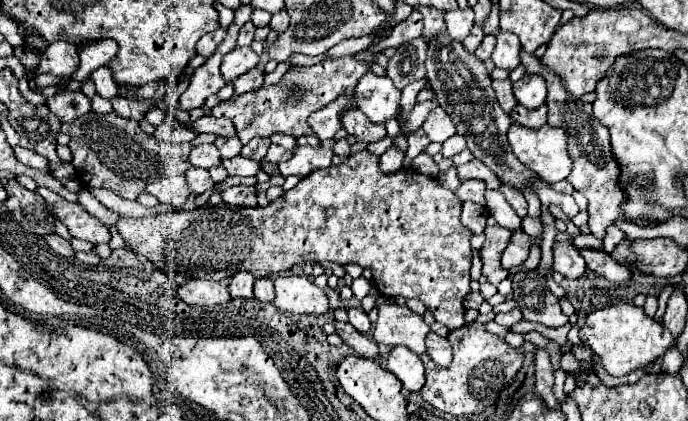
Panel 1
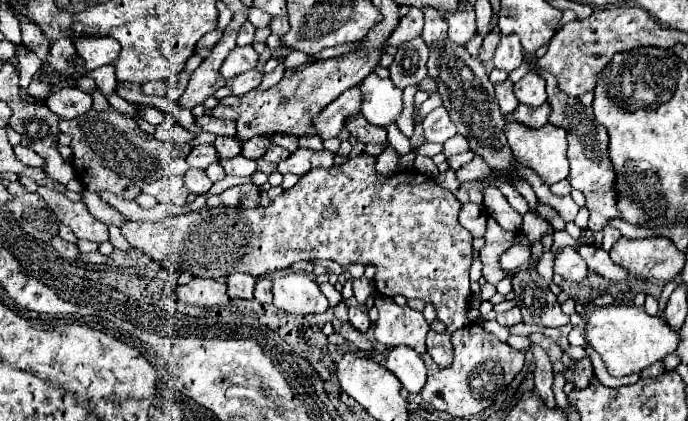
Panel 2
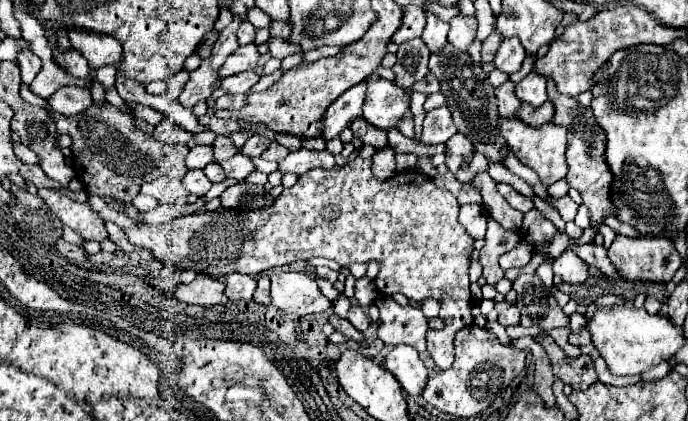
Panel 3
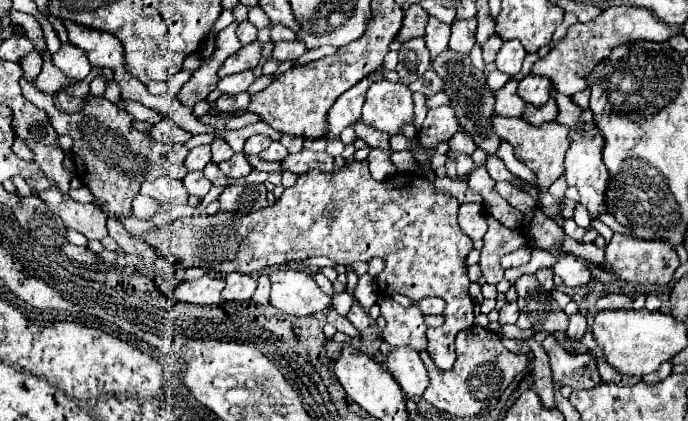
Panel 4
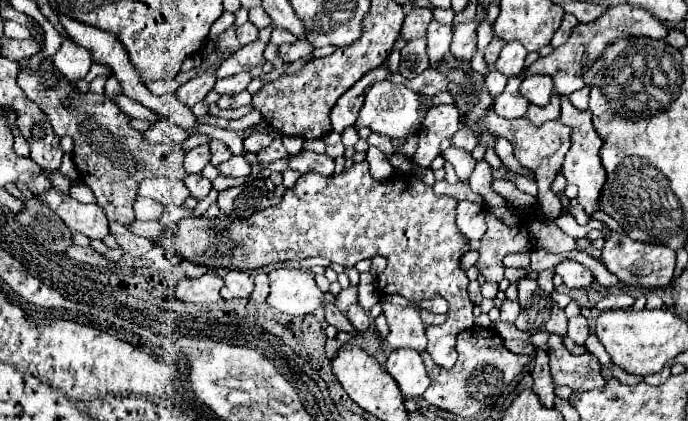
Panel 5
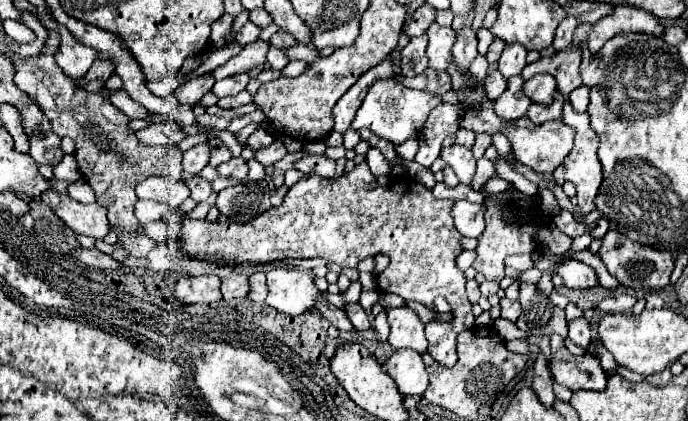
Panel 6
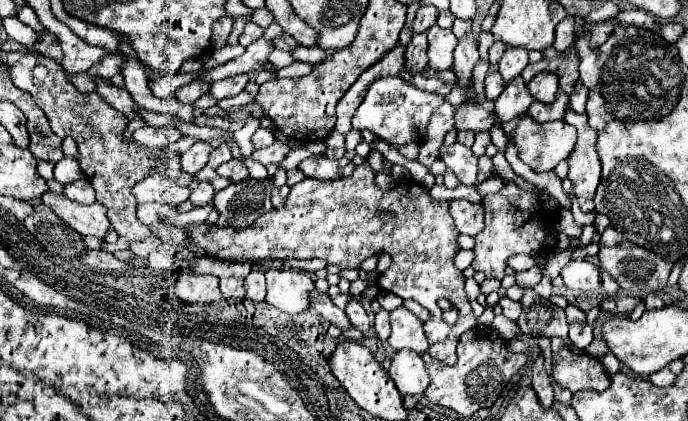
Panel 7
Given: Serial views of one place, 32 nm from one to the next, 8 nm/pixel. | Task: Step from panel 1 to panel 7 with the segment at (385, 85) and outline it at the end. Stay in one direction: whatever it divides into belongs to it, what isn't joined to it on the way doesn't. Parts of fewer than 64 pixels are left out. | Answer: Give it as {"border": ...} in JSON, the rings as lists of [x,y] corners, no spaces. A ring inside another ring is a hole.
{"border":[[[386,76],[372,82],[364,102],[358,106],[352,118],[352,126],[356,130],[370,130],[372,134],[386,140],[394,148],[402,148],[412,142],[422,142],[426,138],[430,118],[434,110],[438,110],[442,104],[444,96],[420,90],[414,84],[404,82],[400,76]]]}

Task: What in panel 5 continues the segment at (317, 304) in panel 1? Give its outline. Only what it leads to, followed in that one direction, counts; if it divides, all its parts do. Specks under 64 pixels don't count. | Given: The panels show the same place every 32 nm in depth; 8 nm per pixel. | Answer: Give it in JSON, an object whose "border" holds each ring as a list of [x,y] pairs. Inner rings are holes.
{"border":[[[278,268],[268,272],[270,278],[270,306],[296,306],[296,316],[320,310],[320,304],[335,303],[336,296],[320,292],[314,276],[304,270]]]}

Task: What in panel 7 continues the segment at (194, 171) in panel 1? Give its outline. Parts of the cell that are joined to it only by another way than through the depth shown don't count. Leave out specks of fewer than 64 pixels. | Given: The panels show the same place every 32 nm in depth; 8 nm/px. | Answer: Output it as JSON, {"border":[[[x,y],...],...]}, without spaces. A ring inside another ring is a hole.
{"border":[[[196,180],[190,184],[190,190],[192,190],[190,202],[192,202],[194,206],[210,204],[210,200],[212,200],[214,194],[216,194],[216,190],[212,188],[212,184],[208,184],[208,182],[196,182]]]}

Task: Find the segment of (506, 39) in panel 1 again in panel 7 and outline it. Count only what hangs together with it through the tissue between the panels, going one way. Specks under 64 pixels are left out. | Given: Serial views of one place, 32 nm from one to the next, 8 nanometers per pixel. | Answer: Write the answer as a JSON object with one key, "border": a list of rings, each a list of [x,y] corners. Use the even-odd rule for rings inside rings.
{"border":[[[508,46],[504,58],[500,60],[500,70],[498,70],[498,72],[502,74],[504,82],[510,84],[514,78],[520,76],[520,72],[524,70],[526,64],[528,64],[528,50]]]}

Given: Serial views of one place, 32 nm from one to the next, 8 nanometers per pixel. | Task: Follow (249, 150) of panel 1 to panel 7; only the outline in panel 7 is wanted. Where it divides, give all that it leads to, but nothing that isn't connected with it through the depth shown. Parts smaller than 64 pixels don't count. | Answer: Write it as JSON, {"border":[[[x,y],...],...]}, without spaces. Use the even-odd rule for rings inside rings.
{"border":[[[258,128],[258,132],[252,136],[252,142],[254,142],[256,148],[266,148],[266,146],[270,146],[274,140],[276,140],[276,138],[274,138],[274,132],[264,130],[264,128]]]}

